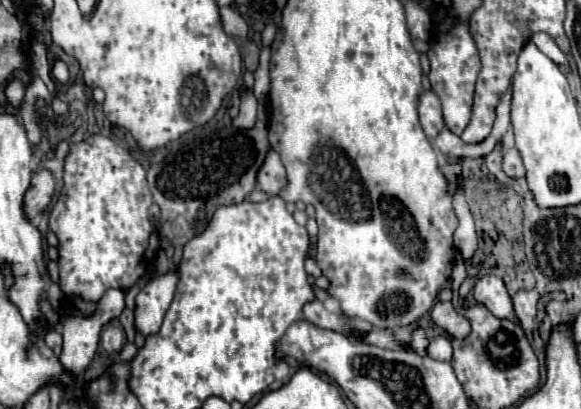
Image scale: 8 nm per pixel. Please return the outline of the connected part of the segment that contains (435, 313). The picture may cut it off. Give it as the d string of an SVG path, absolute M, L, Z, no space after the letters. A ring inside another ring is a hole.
M437 301L431 309L431 319L437 327L457 339L464 339L469 335L469 321L457 313L452 301Z

